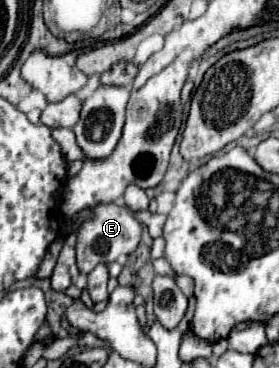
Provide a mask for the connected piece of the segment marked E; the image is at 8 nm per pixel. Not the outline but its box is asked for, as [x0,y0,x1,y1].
[75,203,141,273]

